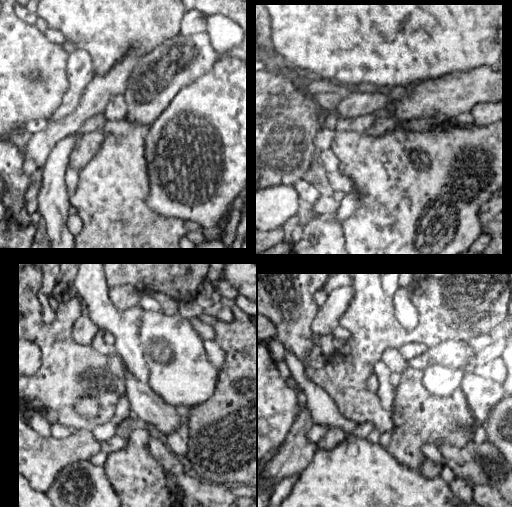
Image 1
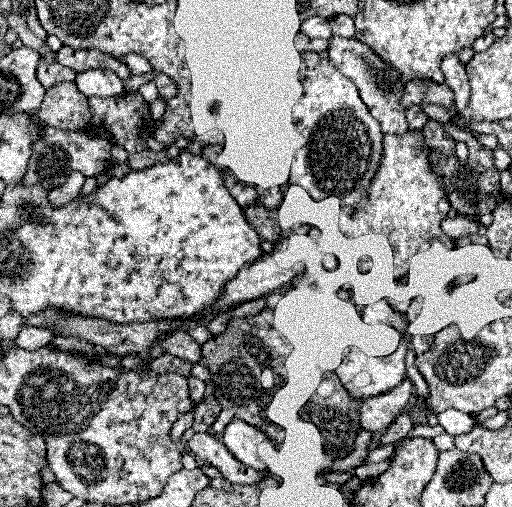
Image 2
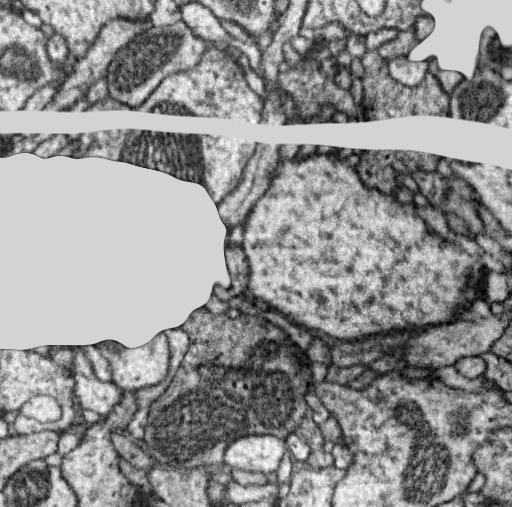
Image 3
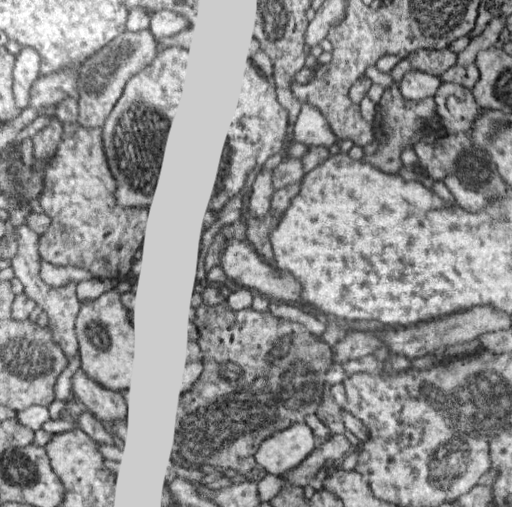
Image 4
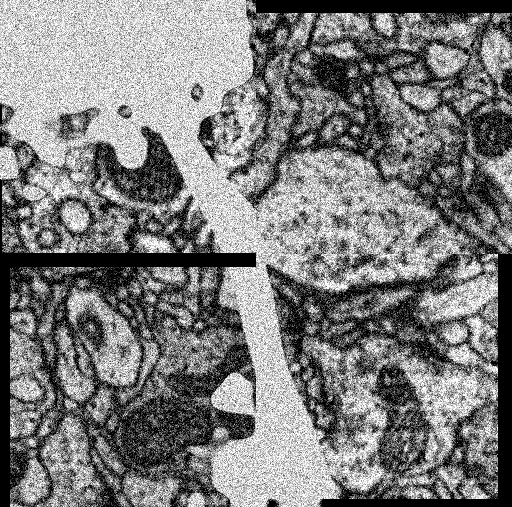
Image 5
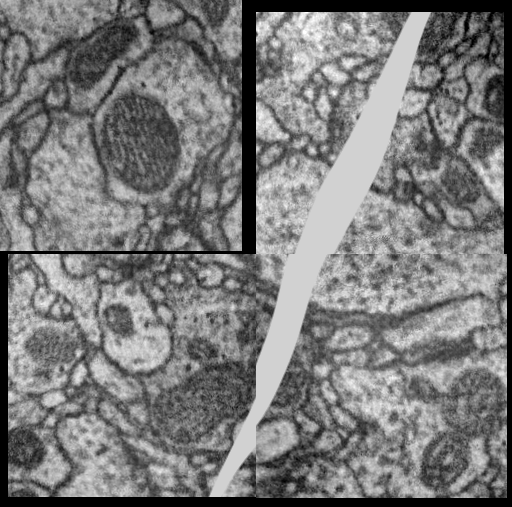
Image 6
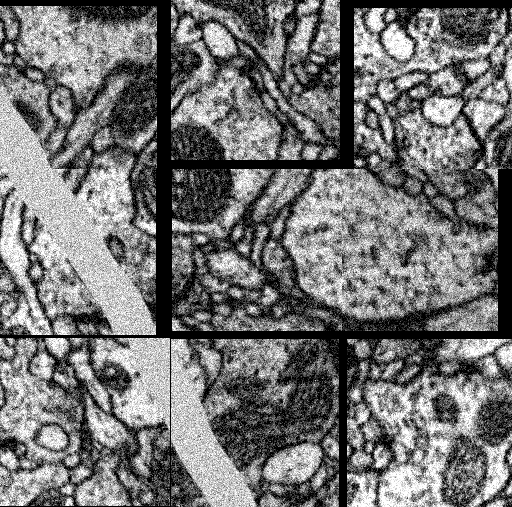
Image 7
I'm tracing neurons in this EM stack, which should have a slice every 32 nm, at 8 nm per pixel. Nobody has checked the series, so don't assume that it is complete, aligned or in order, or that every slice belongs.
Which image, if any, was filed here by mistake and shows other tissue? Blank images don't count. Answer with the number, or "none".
none

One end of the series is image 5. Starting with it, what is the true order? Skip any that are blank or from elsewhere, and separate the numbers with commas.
5, 3, 7, 1, 6, 4, 2

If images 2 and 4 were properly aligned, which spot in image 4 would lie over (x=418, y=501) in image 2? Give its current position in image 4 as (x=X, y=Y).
(x=68, y=498)

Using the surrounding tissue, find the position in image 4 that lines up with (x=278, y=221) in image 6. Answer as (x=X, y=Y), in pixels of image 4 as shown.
(x=319, y=220)

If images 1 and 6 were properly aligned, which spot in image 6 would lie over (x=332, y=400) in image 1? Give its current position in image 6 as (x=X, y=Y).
(x=271, y=112)

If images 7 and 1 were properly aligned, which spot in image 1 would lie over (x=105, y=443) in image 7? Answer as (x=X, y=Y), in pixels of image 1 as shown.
(x=140, y=415)

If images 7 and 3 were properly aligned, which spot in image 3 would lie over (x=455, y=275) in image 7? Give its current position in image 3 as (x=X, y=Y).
(x=438, y=296)

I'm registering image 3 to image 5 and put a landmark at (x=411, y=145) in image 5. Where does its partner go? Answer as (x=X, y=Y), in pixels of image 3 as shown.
(x=392, y=155)

